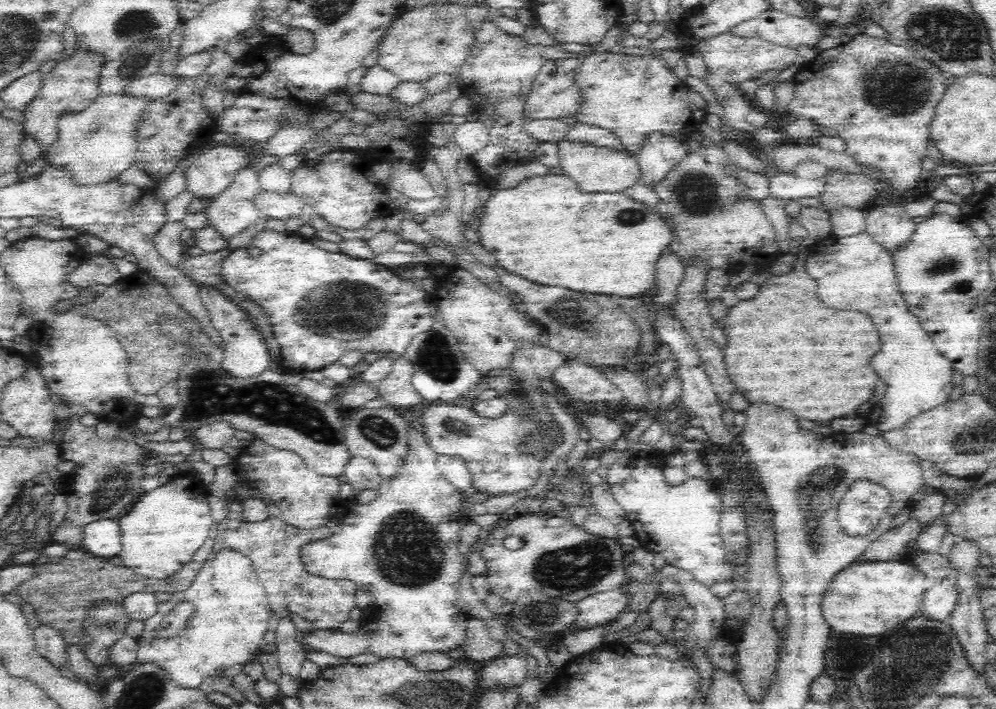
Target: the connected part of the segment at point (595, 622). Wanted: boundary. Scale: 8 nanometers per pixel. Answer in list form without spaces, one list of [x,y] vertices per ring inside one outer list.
[[[624,589],[597,592],[576,603],[579,611],[573,630],[591,629],[614,622],[626,609],[629,602]]]

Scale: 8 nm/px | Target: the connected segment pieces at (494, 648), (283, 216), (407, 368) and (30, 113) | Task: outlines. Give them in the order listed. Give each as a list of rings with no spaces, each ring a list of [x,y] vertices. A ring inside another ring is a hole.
[[[472,618],[467,623],[466,638],[460,647],[464,656],[476,662],[489,662],[504,655],[502,642],[494,641],[486,630],[486,622]]]
[[[260,192],[256,195],[253,202],[260,211],[262,217],[274,218],[274,220],[288,220],[295,216],[299,216],[305,201],[299,196],[275,192]]]
[[[405,357],[393,360],[393,369],[376,384],[384,406],[397,410],[411,410],[426,403],[412,384],[413,364]]]
[[[76,50],[72,56],[57,62],[54,68],[43,75],[43,83],[23,110],[25,134],[38,141],[40,154],[50,152],[49,146],[58,138],[58,120],[64,113],[77,113],[86,110],[98,97],[98,78],[104,67],[105,59],[101,54],[91,54]]]

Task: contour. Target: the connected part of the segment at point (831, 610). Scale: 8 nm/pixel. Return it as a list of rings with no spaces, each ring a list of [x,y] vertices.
[[[858,561],[837,572],[822,597],[822,615],[836,632],[878,636],[921,611],[923,596],[934,585],[924,572],[902,561]]]

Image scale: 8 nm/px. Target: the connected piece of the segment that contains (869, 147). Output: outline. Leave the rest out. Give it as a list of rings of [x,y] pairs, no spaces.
[[[858,33],[849,41],[843,39],[840,46],[818,52],[814,60],[804,63],[793,77],[795,95],[789,104],[790,112],[797,118],[806,118],[819,125],[818,136],[840,136],[845,142],[845,153],[868,168],[875,168],[881,175],[876,181],[884,186],[882,202],[866,209],[865,233],[890,255],[910,240],[916,221],[894,198],[912,192],[928,180],[922,176],[922,160],[928,154],[929,127],[935,108],[942,100],[951,78],[942,69],[924,60],[915,50],[895,46],[890,41]]]

